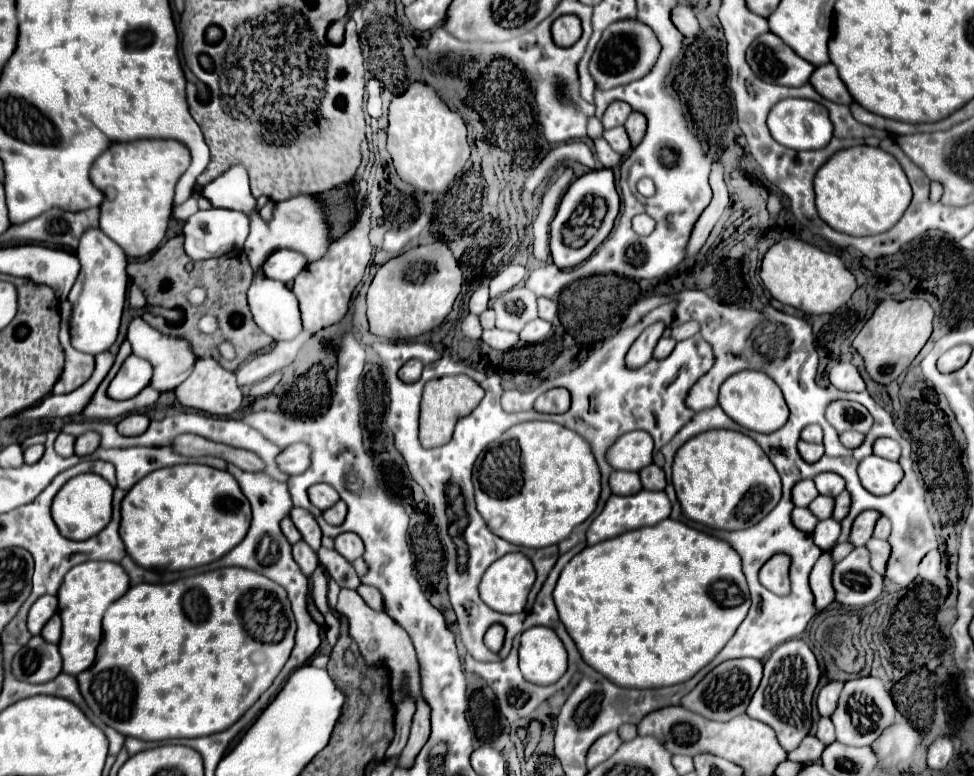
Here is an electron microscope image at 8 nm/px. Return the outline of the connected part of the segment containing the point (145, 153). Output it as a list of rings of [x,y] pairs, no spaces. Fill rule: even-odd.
[[[133,140],[127,144],[113,144],[107,154],[93,164],[91,180],[105,194],[99,228],[103,228],[129,258],[151,254],[165,238],[173,210],[173,190],[189,162],[191,156],[185,144],[173,140]],[[111,192],[117,192],[113,200]]]

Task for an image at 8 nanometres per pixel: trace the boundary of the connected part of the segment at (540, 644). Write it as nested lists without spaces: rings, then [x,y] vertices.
[[[535,626],[521,634],[519,668],[531,684],[555,684],[567,670],[567,650],[551,628]]]

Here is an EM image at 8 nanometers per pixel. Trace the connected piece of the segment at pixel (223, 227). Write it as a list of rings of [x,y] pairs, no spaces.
[[[209,208],[199,210],[193,216],[187,218],[183,224],[183,238],[185,238],[185,252],[193,260],[205,260],[205,258],[217,258],[233,248],[243,248],[245,240],[249,236],[249,216],[239,210],[225,210],[225,208]]]

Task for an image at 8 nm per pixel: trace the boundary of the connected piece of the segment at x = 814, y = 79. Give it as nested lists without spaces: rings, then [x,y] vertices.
[[[833,64],[817,66],[815,72],[811,74],[809,82],[823,98],[827,98],[831,102],[837,102],[837,104],[851,104],[853,102],[843,80],[837,76],[837,68]]]

